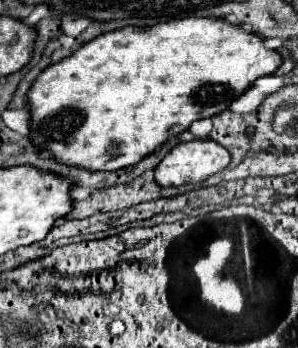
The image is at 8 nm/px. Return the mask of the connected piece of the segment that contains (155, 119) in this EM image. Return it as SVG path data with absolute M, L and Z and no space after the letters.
M186 17L186 19L158 23L154 27L132 27L132 25L128 25L128 27L122 27L122 29L116 29L116 31L110 31L110 33L104 33L104 35L92 39L82 49L74 51L70 57L54 63L54 65L50 65L48 69L44 69L38 75L38 79L34 81L34 85L28 91L28 103L30 103L30 113L32 113L30 139L32 139L32 143L36 147L46 147L54 155L54 159L60 161L60 163L78 165L78 167L84 167L84 169L90 169L90 171L118 171L118 169L130 167L130 165L138 163L140 159L144 159L146 155L154 153L154 149L158 145L162 145L166 139L188 131L188 127L194 121L224 113L234 99L238 99L240 95L244 95L252 87L252 83L256 79L272 75L280 65L282 65L280 53L272 51L272 49L266 49L260 35L256 35L254 31L246 31L240 25L232 25L232 23L224 21L224 19Z

